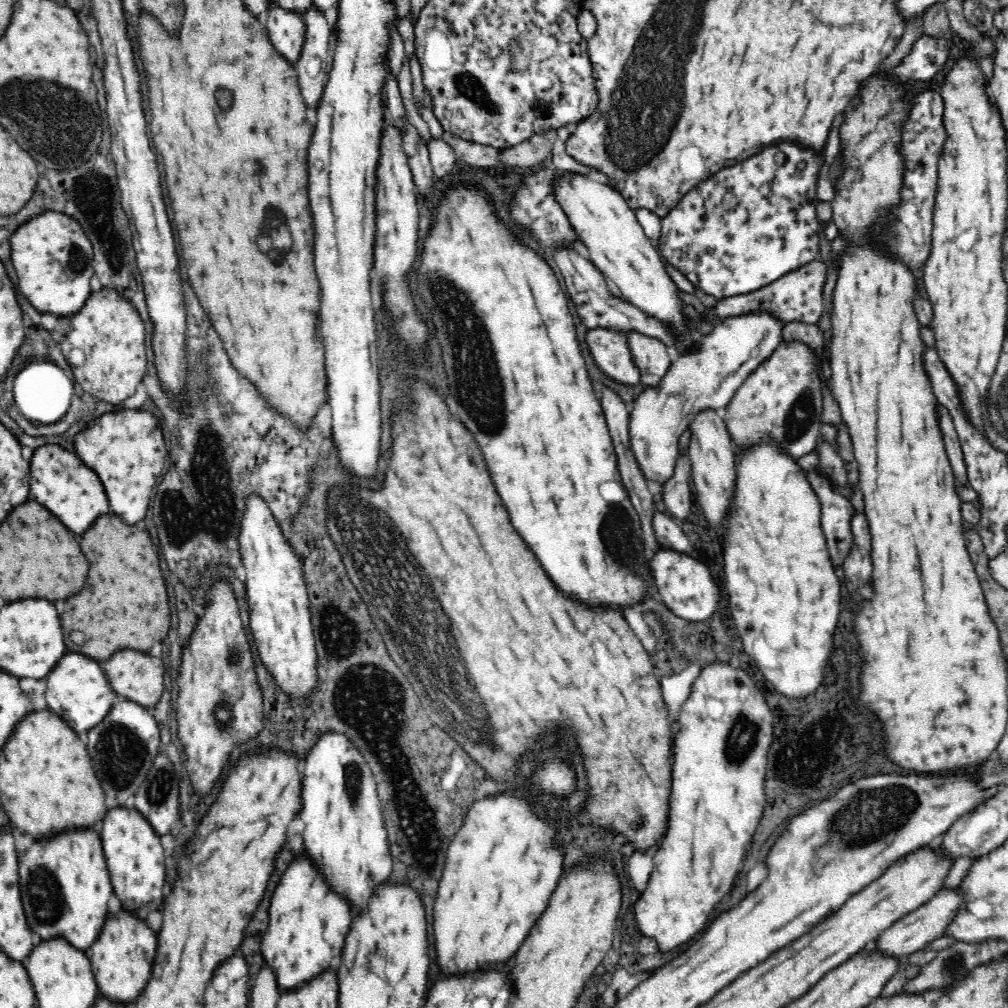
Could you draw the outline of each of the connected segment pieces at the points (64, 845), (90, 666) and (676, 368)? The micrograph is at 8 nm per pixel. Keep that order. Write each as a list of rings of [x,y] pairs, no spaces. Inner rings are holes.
[[[90,828],[84,830],[68,830],[62,834],[56,834],[48,840],[34,842],[18,864],[18,876],[20,878],[20,890],[22,890],[22,902],[24,902],[25,916],[28,916],[30,928],[42,938],[66,938],[72,942],[72,946],[84,951],[90,948],[94,940],[98,938],[106,914],[108,914],[108,898],[113,894],[108,865],[104,856],[99,833],[92,832]]]
[[[66,654],[60,664],[48,674],[46,678],[46,700],[48,708],[62,716],[64,722],[68,722],[74,732],[88,732],[96,724],[103,721],[103,717],[111,711],[112,702],[116,693],[112,690],[108,678],[104,676],[100,664],[96,660],[90,660],[82,654]]]
[[[768,312],[725,318],[710,334],[700,337],[695,347],[676,354],[660,382],[635,398],[629,416],[630,445],[645,478],[662,485],[673,475],[680,435],[695,414],[708,409],[722,412],[740,385],[783,342],[784,326]]]

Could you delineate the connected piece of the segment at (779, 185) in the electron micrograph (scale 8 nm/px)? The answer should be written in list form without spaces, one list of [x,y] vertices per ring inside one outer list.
[[[780,143],[776,146],[764,148],[762,152],[756,153],[756,156],[748,157],[748,160],[719,170],[715,175],[708,176],[706,180],[689,190],[688,194],[661,220],[662,234],[658,238],[660,252],[695,287],[702,289],[709,296],[714,296],[717,300],[748,294],[759,288],[764,288],[774,280],[778,280],[778,277],[784,276],[784,274],[788,274],[788,272],[792,272],[792,270],[796,270],[796,268],[800,268],[808,262],[821,258],[820,238],[818,237],[820,225],[818,219],[816,219],[816,205],[821,200],[816,195],[816,182],[818,182],[818,172],[820,172],[822,160],[824,160],[824,152],[816,153],[814,149],[800,147],[800,145],[804,144]]]

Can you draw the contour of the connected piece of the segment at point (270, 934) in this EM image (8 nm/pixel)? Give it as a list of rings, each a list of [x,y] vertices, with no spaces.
[[[308,855],[296,858],[288,870],[282,874],[270,904],[270,924],[266,934],[262,936],[262,954],[264,965],[270,965],[276,973],[276,981],[281,991],[290,991],[298,988],[302,983],[311,981],[321,972],[333,968],[338,962],[343,951],[344,941],[352,925],[354,913],[350,908],[350,901],[338,892],[332,891],[328,881],[320,871],[316,870],[316,863]]]

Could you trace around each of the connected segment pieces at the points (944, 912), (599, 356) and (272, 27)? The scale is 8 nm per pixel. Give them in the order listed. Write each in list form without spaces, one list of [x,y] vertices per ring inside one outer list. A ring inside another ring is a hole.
[[[959,887],[954,889],[941,889],[928,902],[919,906],[915,911],[910,912],[903,918],[900,918],[891,928],[883,930],[880,936],[873,942],[875,948],[892,958],[905,959],[913,952],[924,949],[938,938],[945,936],[945,930],[952,918],[958,912],[962,902],[962,895],[959,893]]]
[[[596,328],[588,330],[586,342],[596,365],[612,380],[626,386],[641,382],[636,363],[632,361],[627,336],[616,330]]]
[[[274,4],[267,8],[262,19],[274,48],[293,65],[300,58],[305,43],[305,24],[302,15]]]

